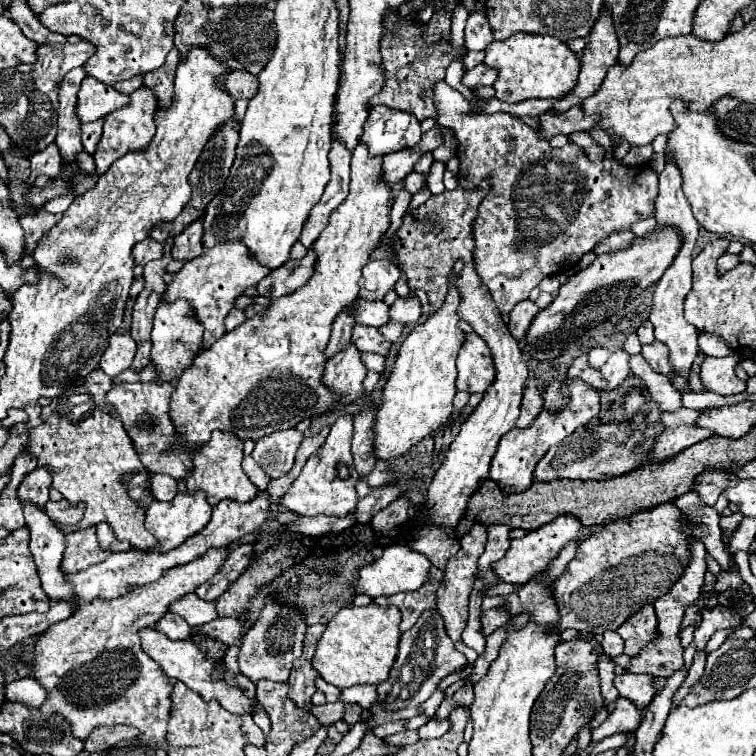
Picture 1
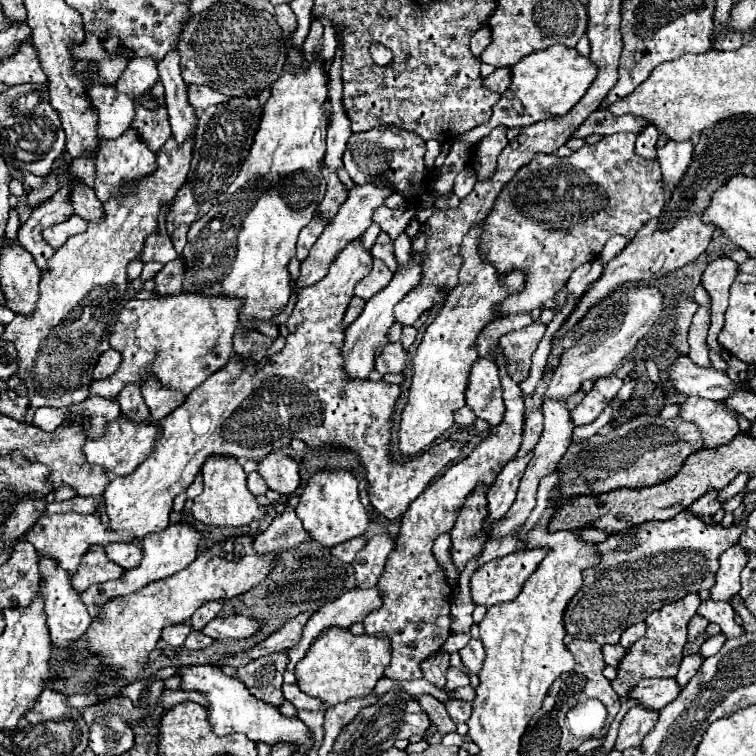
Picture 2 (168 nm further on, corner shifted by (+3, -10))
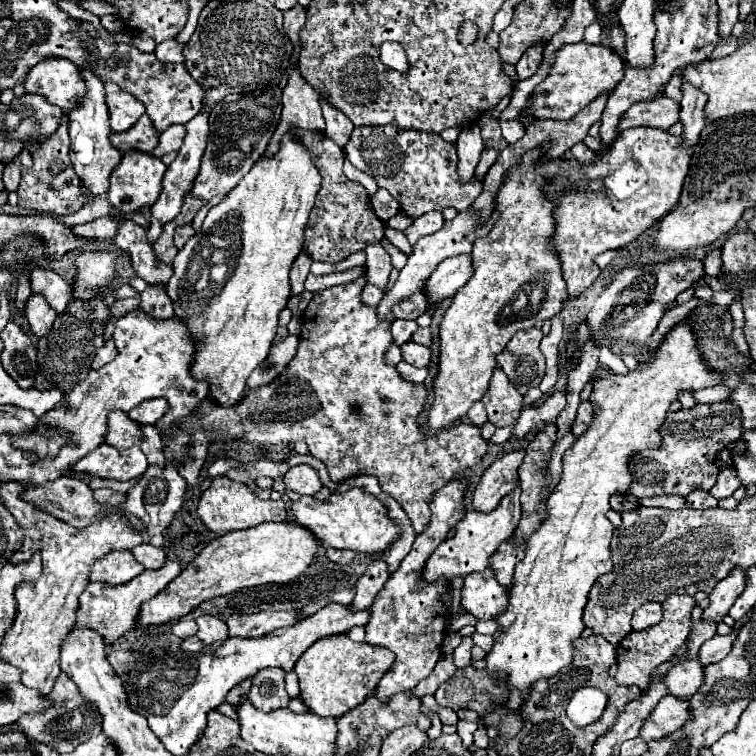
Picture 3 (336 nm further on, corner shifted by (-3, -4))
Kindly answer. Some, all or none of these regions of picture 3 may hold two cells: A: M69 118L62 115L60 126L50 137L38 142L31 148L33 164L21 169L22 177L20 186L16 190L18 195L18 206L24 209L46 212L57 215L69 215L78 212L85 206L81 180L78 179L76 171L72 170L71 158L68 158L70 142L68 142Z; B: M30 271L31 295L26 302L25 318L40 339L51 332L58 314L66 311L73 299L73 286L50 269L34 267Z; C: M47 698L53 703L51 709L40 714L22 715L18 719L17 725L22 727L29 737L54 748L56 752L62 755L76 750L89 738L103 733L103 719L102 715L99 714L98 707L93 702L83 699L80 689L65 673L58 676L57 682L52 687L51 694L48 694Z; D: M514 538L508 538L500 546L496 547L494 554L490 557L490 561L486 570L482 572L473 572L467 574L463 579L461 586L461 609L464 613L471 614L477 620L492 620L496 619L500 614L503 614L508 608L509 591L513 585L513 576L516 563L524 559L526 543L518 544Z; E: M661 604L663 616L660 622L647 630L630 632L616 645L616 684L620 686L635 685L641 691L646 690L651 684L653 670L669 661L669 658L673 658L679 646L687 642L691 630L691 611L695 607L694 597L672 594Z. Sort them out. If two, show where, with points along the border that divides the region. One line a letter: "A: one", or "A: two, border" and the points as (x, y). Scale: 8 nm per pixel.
A: one
B: two, border (31, 294), (39, 293), (58, 313)
C: one
D: two, border (488, 567), (493, 571), (493, 576), (509, 590)
E: one

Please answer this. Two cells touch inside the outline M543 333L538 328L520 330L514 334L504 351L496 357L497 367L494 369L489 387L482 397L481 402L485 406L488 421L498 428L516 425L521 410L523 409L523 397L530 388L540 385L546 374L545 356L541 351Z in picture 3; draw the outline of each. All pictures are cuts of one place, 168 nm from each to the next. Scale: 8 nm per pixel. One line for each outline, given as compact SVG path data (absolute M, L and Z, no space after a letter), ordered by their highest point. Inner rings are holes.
M538 328L520 330L496 357L497 367L506 373L510 384L521 396L526 396L530 388L538 387L546 374L542 340L543 333Z
M496 367L488 390L481 400L487 412L488 421L494 424L496 429L516 425L523 409L522 399L518 390L510 384L506 373L500 367Z

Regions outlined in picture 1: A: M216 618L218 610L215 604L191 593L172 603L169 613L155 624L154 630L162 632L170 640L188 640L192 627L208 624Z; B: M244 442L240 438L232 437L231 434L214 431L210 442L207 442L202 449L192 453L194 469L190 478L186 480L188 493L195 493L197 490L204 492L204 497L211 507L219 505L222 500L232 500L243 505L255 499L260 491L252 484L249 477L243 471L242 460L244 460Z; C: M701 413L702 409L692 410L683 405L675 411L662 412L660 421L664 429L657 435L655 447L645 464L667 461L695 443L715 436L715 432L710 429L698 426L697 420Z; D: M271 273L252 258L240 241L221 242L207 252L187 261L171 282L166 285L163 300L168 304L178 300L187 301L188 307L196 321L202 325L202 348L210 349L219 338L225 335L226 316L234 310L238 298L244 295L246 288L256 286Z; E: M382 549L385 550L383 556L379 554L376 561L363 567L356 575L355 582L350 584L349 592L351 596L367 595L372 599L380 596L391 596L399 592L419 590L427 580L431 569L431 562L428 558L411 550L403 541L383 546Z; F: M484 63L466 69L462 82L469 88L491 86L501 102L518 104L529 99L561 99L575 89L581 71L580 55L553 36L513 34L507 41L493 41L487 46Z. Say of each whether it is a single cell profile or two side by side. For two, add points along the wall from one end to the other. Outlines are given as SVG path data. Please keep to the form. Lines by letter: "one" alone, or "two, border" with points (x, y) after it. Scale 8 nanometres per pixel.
A: two, border (170, 611), (180, 615), (192, 626)
B: one
C: one
D: one
E: one
F: two, border (484, 62), (486, 65), (495, 68), (498, 72), (495, 81), (491, 84)

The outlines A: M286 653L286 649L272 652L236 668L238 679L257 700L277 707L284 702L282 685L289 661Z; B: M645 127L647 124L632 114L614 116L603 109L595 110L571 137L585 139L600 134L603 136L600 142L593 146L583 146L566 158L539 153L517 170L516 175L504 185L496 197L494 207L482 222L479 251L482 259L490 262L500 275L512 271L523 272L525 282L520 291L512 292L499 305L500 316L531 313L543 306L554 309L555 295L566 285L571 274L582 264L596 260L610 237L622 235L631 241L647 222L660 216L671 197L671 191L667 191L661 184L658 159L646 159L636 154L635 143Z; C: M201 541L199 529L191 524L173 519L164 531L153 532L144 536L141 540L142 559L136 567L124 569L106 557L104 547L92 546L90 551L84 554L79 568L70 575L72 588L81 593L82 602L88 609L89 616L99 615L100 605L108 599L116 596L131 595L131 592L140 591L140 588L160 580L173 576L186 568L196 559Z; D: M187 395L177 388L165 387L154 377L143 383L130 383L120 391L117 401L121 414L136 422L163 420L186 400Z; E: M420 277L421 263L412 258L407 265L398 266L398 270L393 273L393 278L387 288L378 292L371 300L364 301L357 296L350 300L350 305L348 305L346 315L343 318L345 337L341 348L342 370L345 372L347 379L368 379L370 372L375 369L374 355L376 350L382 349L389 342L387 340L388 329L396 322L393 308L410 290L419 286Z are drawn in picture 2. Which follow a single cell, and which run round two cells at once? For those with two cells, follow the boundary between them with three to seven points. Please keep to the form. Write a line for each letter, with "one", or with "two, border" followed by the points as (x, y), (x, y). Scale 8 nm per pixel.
A: one
B: two, border (638, 134), (632, 131), (618, 132), (603, 137)
C: two, border (125, 569), (118, 578), (94, 583), (80, 592)
D: two, border (141, 383), (140, 392), (147, 406), (148, 415), (151, 418)
E: two, border (365, 301), (356, 319), (345, 328)

